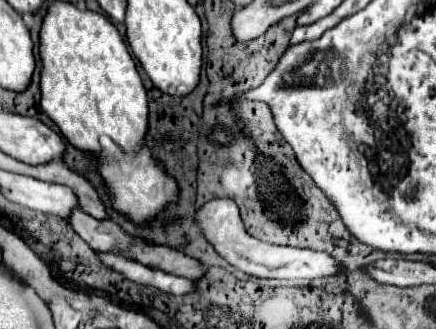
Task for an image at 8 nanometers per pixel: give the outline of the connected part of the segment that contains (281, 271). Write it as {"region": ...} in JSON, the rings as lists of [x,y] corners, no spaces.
{"region":[[[214,198],[208,200],[202,208],[196,210],[194,214],[194,224],[202,230],[204,238],[214,246],[214,250],[230,262],[234,268],[258,276],[258,278],[322,278],[322,276],[332,276],[340,270],[340,264],[334,262],[326,252],[314,252],[314,250],[302,250],[302,248],[292,248],[292,246],[272,246],[268,242],[260,242],[252,236],[246,234],[238,206],[234,200],[228,198]]]}

